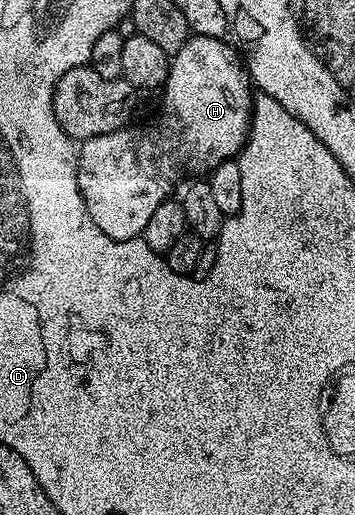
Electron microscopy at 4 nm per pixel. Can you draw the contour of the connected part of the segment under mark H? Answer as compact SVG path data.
M191 36L183 44L183 48L172 55L169 75L163 87L165 130L161 126L149 126L146 130L122 128L103 136L91 136L80 143L75 154L77 187L91 220L95 220L95 225L107 232L111 240L133 242L140 239L155 208L159 208L159 204L163 204L172 195L169 193L172 192L173 185L175 190L182 181L181 174L189 174L192 170L212 172L219 164L240 155L249 139L255 90L251 85L246 63L239 57L238 51L233 51L227 43L225 38Z

